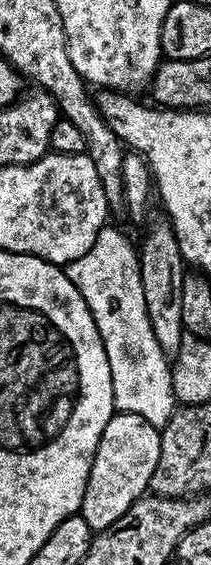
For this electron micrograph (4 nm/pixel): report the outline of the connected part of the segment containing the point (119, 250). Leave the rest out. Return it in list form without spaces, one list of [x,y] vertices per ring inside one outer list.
[[[103,226],[100,234],[96,234],[96,242],[92,242],[92,250],[84,254],[84,258],[73,260],[65,265],[66,277],[77,284],[88,310],[98,327],[100,338],[104,342],[104,350],[108,354],[108,366],[112,370],[112,390],[114,391],[114,406],[119,412],[140,414],[152,426],[161,429],[173,414],[176,401],[172,390],[170,370],[171,361],[168,354],[160,350],[156,342],[156,334],[152,334],[152,322],[148,322],[148,310],[144,306],[144,286],[140,278],[138,265],[139,249],[118,228]]]

